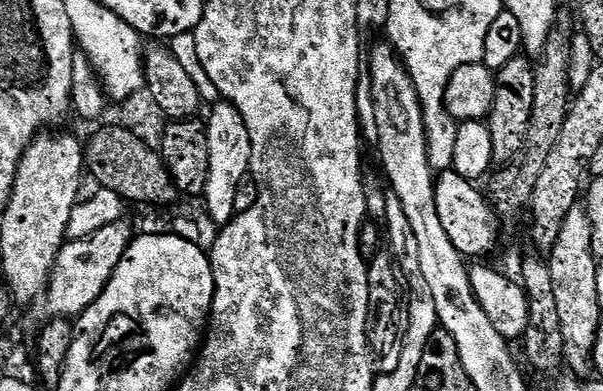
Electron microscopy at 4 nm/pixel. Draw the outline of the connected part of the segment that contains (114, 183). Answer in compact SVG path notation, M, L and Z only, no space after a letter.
M123 124L108 125L105 129L98 130L89 141L86 141L84 159L87 176L96 179L102 189L114 191L114 195L118 195L121 201L125 203L137 201L140 205L172 205L175 203L176 197L178 198L176 184L172 181L168 168L164 166L163 157L157 150L151 149L146 143L142 143L141 139L138 139Z

